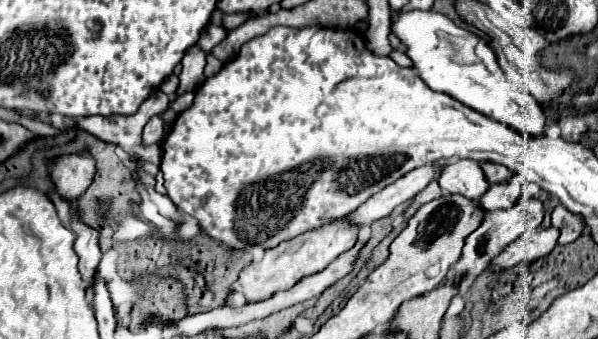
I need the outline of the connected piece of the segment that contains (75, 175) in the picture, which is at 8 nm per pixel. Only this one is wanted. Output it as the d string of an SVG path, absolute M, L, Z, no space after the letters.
M88 154L82 156L64 156L50 164L52 180L58 188L58 194L68 202L74 202L94 178L94 160Z

